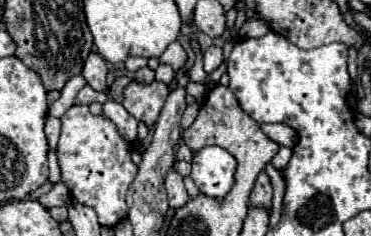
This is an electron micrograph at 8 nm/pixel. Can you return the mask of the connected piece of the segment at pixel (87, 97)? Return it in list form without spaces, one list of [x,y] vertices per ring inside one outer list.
[[[85,84],[79,94],[77,94],[77,104],[91,104],[91,102],[101,102],[105,104],[109,100],[109,92],[97,92],[93,88],[89,88],[89,84]]]

